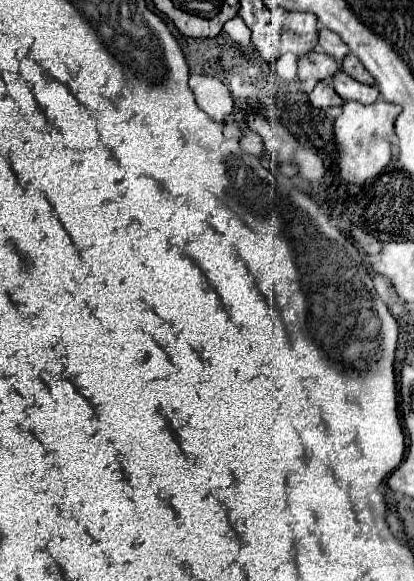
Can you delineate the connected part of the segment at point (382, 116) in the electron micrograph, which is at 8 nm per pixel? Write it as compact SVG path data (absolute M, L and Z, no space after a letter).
M378 100L374 106L362 106L360 102L346 102L342 114L334 120L334 146L338 154L340 178L348 184L362 186L368 180L382 174L390 162L390 136L394 134L394 118L398 106Z

